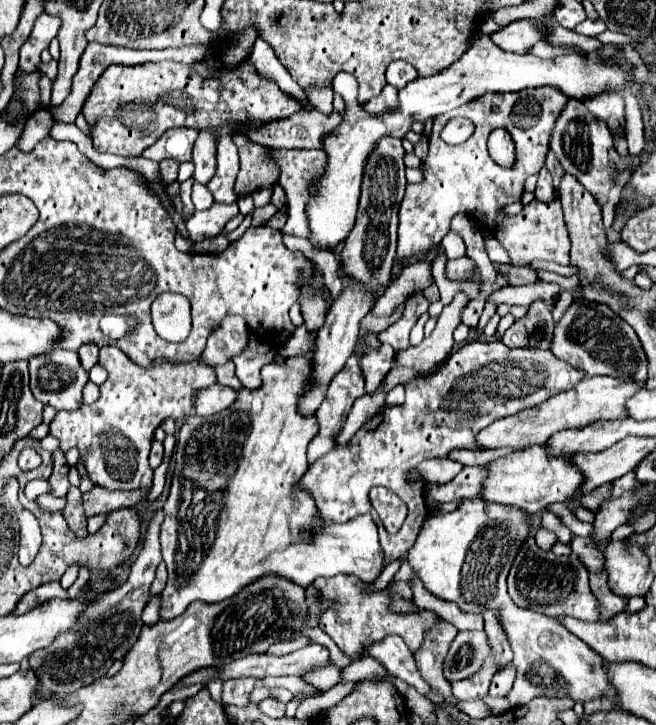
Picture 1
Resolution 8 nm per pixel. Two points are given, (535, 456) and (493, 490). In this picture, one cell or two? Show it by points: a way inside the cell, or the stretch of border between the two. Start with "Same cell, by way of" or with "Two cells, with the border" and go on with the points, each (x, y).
Same cell, by way of (519, 478)

